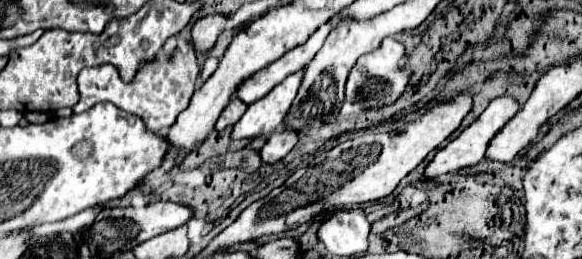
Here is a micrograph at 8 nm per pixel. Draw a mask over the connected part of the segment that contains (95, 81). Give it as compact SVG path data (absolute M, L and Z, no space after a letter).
M180 50L174 52L172 60L154 60L138 72L134 82L124 84L118 76L118 70L110 64L98 66L98 68L84 68L78 76L78 86L80 86L80 102L72 108L74 114L86 112L92 104L98 102L112 102L118 108L122 108L128 114L140 116L150 130L156 132L168 132L170 126L176 122L178 114L188 106L192 94L194 94L194 84L198 76L198 64L196 64L196 54L190 50L188 54L182 54Z

